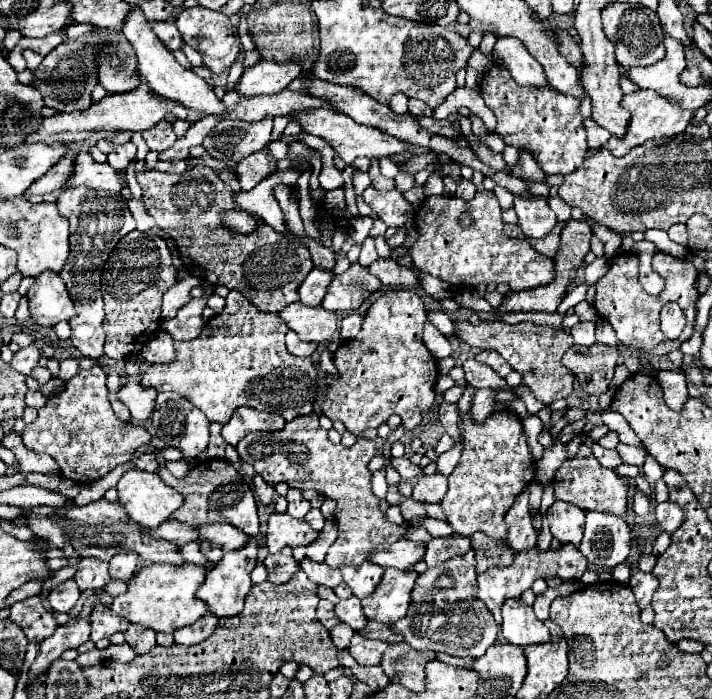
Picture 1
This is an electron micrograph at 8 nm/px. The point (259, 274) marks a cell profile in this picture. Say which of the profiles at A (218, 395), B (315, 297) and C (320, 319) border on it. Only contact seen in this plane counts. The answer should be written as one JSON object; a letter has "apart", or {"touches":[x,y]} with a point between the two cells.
{"A":{"touches":[252,302]},"B":{"touches":[302,282]},"C":{"touches":[289,304]}}

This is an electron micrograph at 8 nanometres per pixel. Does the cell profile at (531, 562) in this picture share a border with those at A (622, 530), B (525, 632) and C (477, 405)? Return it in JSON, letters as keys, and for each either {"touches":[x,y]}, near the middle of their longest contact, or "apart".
{"A":{"touches":[583,556]},"B":{"touches":[504,603]},"C":"apart"}

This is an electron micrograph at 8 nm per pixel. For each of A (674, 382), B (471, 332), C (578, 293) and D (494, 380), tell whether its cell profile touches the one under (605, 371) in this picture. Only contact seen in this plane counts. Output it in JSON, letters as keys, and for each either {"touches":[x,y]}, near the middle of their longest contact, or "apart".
{"A":"apart","B":{"touches":[566,366]},"C":"apart","D":"apart"}

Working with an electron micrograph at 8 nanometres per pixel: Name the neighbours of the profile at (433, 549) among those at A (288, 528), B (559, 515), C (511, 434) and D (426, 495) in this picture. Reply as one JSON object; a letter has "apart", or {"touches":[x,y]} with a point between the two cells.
{"A":"apart","B":"apart","C":{"touches":[461,535]},"D":"apart"}

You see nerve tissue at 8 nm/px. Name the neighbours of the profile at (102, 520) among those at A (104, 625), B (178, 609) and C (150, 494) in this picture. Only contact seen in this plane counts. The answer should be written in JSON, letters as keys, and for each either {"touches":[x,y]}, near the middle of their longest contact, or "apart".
{"A":"apart","B":{"touches":[168,563]},"C":{"touches":[130,516]}}

